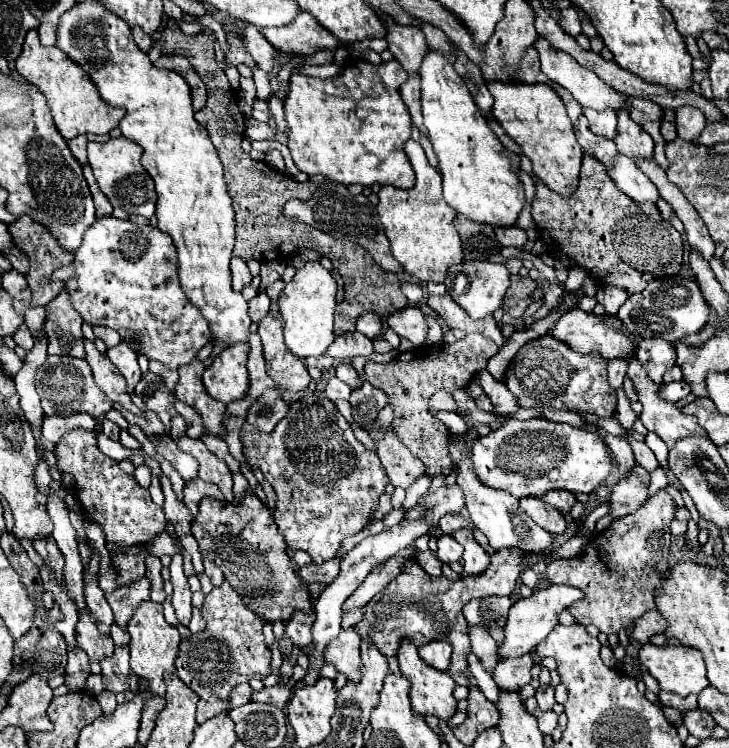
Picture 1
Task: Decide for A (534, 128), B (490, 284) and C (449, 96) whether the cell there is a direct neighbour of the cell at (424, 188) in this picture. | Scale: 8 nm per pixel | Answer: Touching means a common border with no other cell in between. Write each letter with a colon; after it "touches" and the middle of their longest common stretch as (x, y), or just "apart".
A: apart
B: touches (450, 268)
C: touches (442, 193)

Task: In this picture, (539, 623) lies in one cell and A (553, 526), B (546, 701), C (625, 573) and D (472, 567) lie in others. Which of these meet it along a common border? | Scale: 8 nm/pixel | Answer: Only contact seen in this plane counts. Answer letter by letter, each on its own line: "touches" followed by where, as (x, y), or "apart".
A: apart
B: apart
C: touches (573, 587)
D: apart

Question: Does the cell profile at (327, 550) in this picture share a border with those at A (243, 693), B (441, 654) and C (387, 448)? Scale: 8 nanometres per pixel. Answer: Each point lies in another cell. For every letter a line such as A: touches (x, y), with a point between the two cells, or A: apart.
A: apart
B: apart
C: touches (382, 465)

